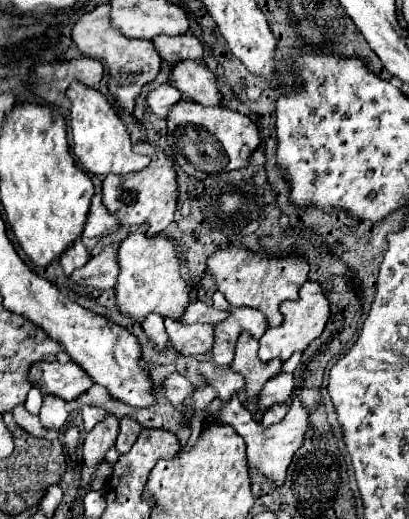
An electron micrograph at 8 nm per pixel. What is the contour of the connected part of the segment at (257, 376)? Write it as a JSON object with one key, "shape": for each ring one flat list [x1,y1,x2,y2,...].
{"shape":[[242,332,236,344,236,356,232,362,232,370,240,372,246,378,244,402,256,404,264,382,274,378,274,374,282,372,282,360,274,358,272,362,260,362,258,342,252,338,252,334]]}

